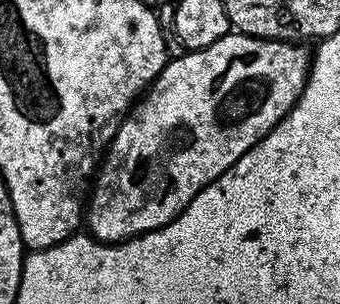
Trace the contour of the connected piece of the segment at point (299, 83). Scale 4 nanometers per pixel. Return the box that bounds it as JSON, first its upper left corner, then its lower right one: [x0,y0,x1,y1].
[86,31,310,243]

